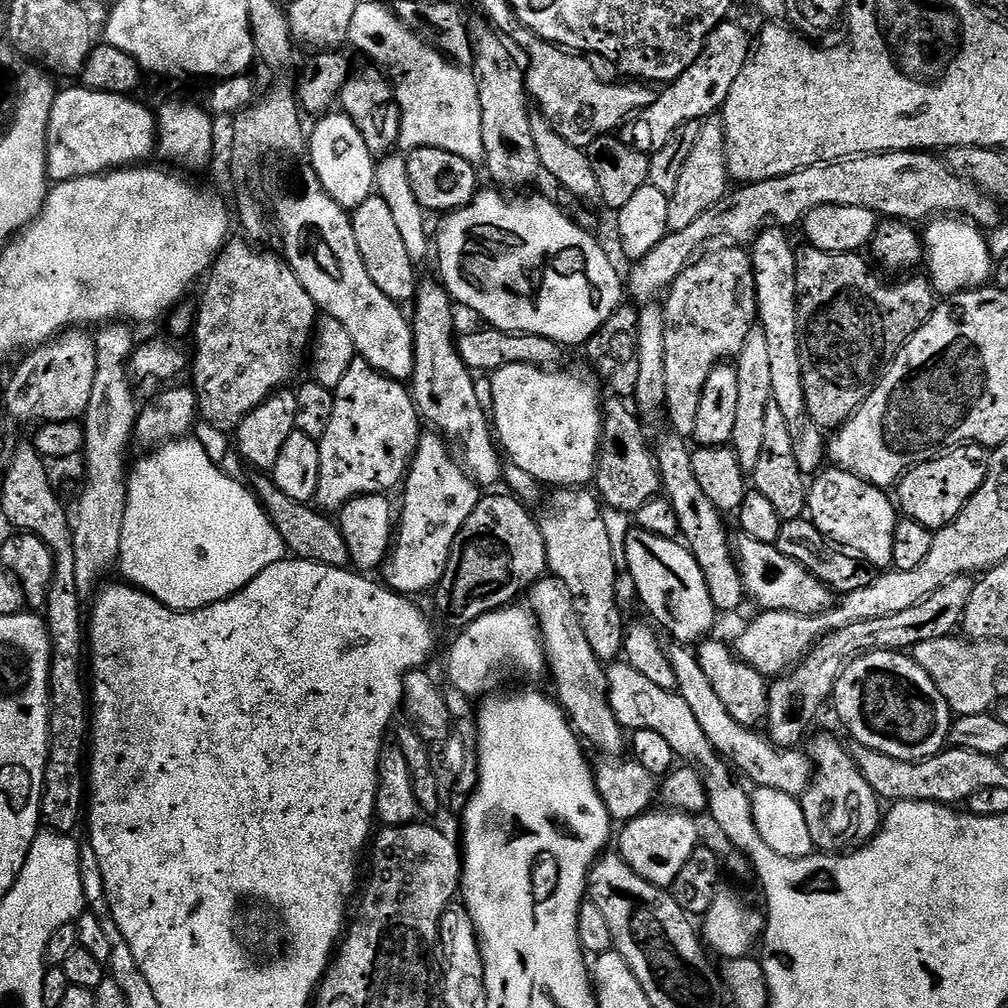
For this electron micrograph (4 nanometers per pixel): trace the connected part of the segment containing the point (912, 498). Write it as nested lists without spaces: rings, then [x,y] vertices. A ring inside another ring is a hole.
[[[969,442],[914,465],[894,488],[899,511],[907,519],[922,522],[922,526],[933,530],[952,524],[966,502],[970,502],[972,495],[980,489],[982,482],[986,482],[989,463],[989,449],[983,444]]]

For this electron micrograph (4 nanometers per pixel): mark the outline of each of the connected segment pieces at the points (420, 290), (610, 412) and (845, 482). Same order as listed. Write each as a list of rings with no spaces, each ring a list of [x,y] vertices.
[[[421,279],[416,285],[416,299],[414,301],[416,313],[411,313],[410,323],[412,325],[412,345],[414,346],[414,370],[410,381],[412,400],[416,404],[416,410],[425,421],[428,420],[435,431],[443,434],[455,447],[460,447],[459,455],[462,463],[468,470],[468,475],[481,486],[487,484],[500,484],[505,465],[500,464],[502,452],[494,439],[494,428],[490,423],[489,413],[484,412],[481,403],[478,402],[477,391],[474,390],[474,373],[471,368],[462,362],[460,352],[456,349],[457,333],[452,333],[456,328],[456,312],[454,301],[448,294],[447,288],[439,279]]]
[[[612,398],[612,401],[603,405],[604,430],[600,441],[600,458],[596,462],[596,475],[594,477],[594,488],[599,499],[609,509],[616,512],[628,512],[635,514],[646,502],[657,499],[661,495],[662,485],[660,483],[660,470],[656,467],[653,449],[648,448],[648,440],[644,437],[644,428],[641,417],[631,407],[627,408],[625,401],[620,398]]]
[[[829,467],[813,480],[816,481],[811,481],[808,489],[807,519],[827,540],[847,548],[849,552],[870,558],[878,570],[891,569],[894,530],[898,519],[898,508],[893,497],[885,489],[874,487],[870,482],[850,474],[845,468]]]

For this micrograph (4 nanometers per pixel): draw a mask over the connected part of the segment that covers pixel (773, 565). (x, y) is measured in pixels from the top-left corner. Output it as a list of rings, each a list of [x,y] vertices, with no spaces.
[[[741,535],[734,544],[734,555],[740,566],[740,577],[745,591],[757,604],[757,609],[765,612],[789,612],[803,616],[817,616],[825,612],[834,603],[834,593],[806,566],[802,566],[794,558],[782,554],[775,544],[758,542],[758,538]]]

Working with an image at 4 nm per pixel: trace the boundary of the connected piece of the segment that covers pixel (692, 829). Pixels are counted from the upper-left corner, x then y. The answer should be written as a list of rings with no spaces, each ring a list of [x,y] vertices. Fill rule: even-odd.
[[[649,810],[644,815],[627,821],[624,828],[619,829],[618,840],[620,836],[620,848],[618,855],[646,882],[665,890],[671,889],[674,878],[678,878],[682,866],[686,866],[686,861],[690,854],[701,843],[700,828],[695,824],[697,822],[687,812],[661,810]]]

